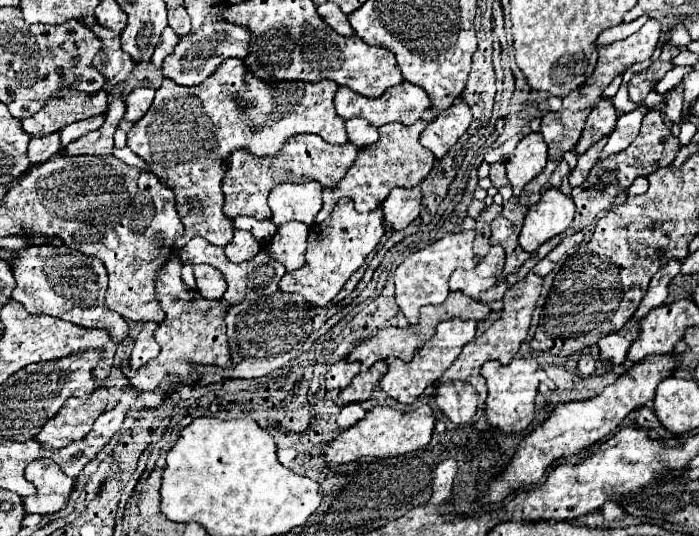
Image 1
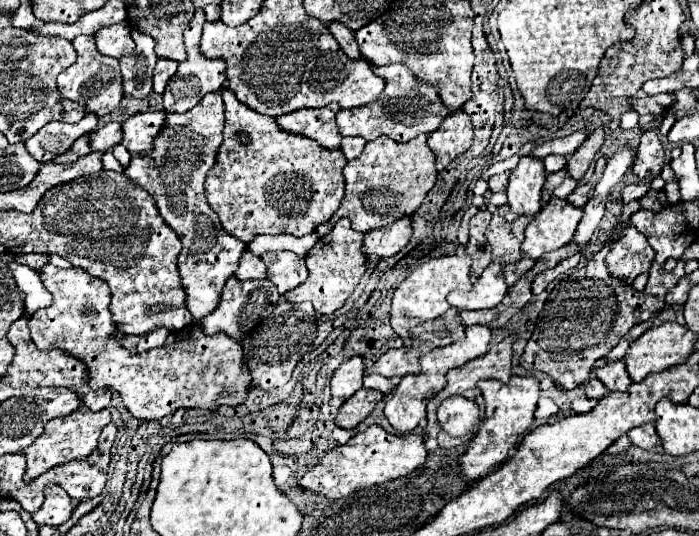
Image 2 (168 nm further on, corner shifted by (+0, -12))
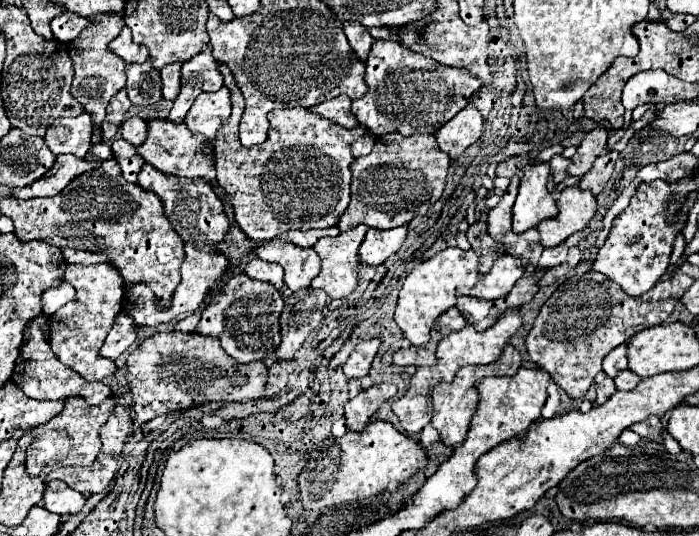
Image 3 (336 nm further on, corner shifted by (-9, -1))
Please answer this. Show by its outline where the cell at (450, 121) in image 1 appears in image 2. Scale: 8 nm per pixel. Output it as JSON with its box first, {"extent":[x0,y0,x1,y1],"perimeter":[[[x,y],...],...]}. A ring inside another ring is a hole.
{"extent":[427,112,473,170],"perimeter":[[[451,112],[441,126],[427,136],[427,144],[437,156],[437,170],[445,170],[453,158],[463,154],[473,144],[473,124],[463,112]]]}

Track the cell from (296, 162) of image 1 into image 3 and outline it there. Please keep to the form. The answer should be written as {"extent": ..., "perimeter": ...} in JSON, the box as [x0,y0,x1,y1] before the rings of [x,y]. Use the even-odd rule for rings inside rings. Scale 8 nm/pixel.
{"extent":[214,65,366,241],"perimeter":[[[220,65],[220,73],[224,75],[224,85],[230,89],[232,99],[232,115],[230,121],[224,125],[224,131],[218,133],[214,141],[214,157],[216,157],[216,181],[224,189],[230,199],[234,219],[240,229],[254,241],[270,241],[280,237],[290,229],[326,229],[334,227],[350,203],[350,163],[352,151],[350,145],[366,133],[366,127],[344,129],[334,125],[332,121],[324,121],[322,117],[310,113],[304,107],[294,109],[274,109],[268,115],[270,131],[268,141],[256,147],[244,147],[238,141],[238,111],[242,111],[242,93],[234,83],[234,75],[226,65]]]}

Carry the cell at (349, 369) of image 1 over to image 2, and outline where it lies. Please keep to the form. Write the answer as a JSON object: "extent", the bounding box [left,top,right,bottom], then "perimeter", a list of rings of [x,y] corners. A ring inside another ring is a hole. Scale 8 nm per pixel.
{"extent":[331,356,365,398],"perimeter":[[[353,356],[353,358],[345,360],[335,370],[335,374],[331,378],[331,392],[333,392],[333,396],[351,398],[361,388],[363,372],[365,372],[365,364],[363,364],[361,356]]]}

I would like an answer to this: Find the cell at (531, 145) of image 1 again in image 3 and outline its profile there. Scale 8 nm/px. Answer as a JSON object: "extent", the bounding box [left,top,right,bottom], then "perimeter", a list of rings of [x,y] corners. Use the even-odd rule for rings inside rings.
{"extent":[514,163,558,233],"perimeter":[[[528,163],[524,167],[518,197],[514,203],[514,231],[522,233],[530,227],[536,227],[542,219],[550,219],[558,213],[554,197],[546,189],[548,173],[548,163]]]}

